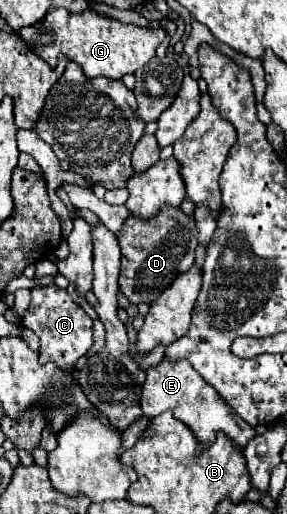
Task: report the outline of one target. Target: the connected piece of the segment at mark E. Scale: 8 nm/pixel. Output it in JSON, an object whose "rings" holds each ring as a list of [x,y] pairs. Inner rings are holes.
{"rings":[[[162,360],[158,366],[154,366],[146,372],[140,408],[142,408],[144,416],[148,416],[148,418],[154,418],[168,410],[174,412],[174,416],[192,430],[192,434],[198,442],[198,452],[206,450],[212,444],[216,432],[224,432],[240,448],[244,448],[256,436],[254,428],[244,424],[244,420],[240,420],[240,416],[236,416],[236,412],[232,412],[224,404],[220,394],[186,360],[180,360],[180,362]]]}

